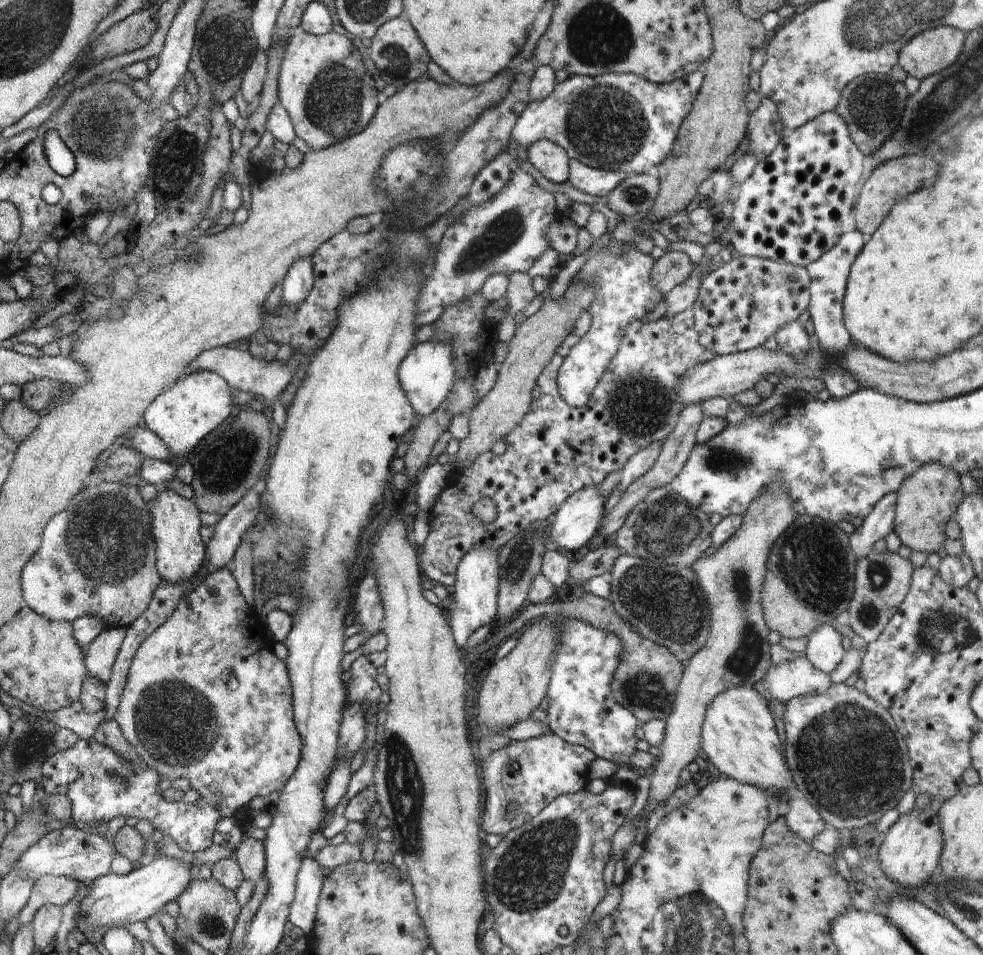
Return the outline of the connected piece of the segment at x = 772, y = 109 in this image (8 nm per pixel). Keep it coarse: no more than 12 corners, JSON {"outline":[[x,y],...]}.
{"outline":[[767,97],[749,114],[750,154],[772,154],[785,136],[778,110]]}

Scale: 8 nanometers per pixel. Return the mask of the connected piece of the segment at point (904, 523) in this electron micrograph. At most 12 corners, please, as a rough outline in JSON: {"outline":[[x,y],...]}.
{"outline":[[940,462],[906,476],[893,531],[924,554],[943,546],[965,496]]}

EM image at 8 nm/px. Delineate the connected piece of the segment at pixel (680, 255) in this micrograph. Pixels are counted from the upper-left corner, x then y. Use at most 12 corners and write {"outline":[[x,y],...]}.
{"outline":[[664,252],[652,284],[670,292],[688,280],[694,262],[686,252]]}

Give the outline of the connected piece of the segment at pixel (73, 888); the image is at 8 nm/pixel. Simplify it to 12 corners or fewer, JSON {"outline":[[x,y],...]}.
{"outline":[[62,876],[36,878],[32,898],[18,916],[18,928],[30,926],[42,906],[63,907],[79,882]]}

